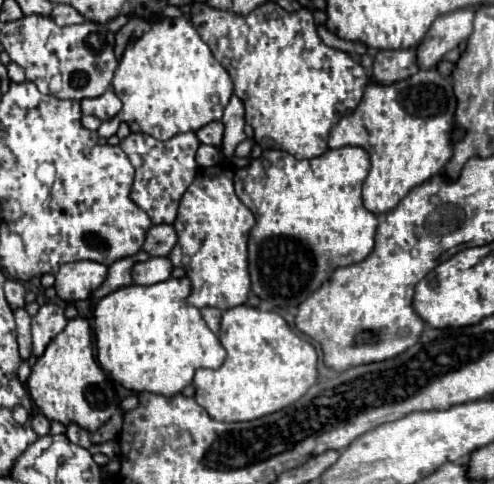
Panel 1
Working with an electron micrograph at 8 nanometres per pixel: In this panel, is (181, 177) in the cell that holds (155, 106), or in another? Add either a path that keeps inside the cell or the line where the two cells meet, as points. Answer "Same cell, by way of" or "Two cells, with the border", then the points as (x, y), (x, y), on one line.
Two cells, with the border (133, 130), (149, 134), (156, 138), (156, 140), (163, 141), (170, 140), (170, 138), (186, 132), (196, 133)

